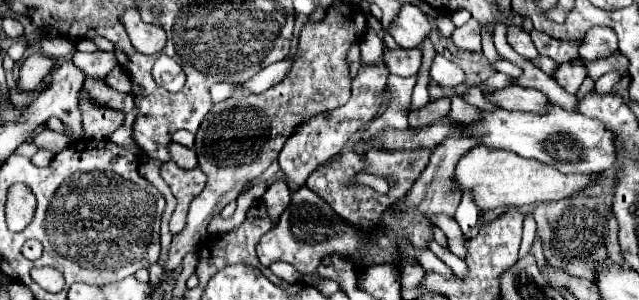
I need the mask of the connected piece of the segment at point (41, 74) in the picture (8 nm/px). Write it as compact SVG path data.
M34 54L23 62L19 71L19 90L21 92L31 92L35 90L35 86L51 72L53 62L51 58L43 56L43 54Z

